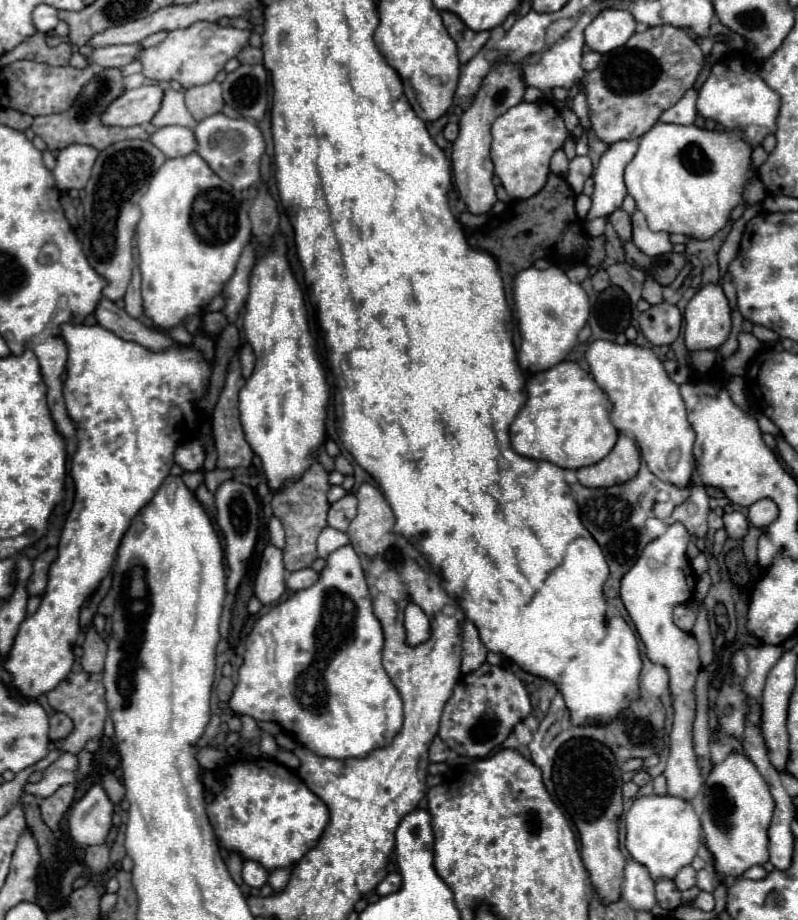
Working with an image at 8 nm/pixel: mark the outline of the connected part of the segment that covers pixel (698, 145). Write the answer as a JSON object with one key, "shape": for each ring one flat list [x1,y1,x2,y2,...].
{"shape":[[656,123,640,137,638,151,626,167,626,187,636,201,636,207,646,215,652,231,686,233,694,239,710,239,726,225,730,211,742,199,746,179,754,175,750,169,750,153,752,147,738,131,706,131,696,125]]}

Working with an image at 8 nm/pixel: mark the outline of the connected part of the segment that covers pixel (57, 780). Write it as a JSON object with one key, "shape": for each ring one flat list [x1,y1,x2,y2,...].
{"shape":[[62,753,42,775,38,783,27,783,24,791,36,797,50,797,58,787,74,783,78,773,78,757,72,753]]}

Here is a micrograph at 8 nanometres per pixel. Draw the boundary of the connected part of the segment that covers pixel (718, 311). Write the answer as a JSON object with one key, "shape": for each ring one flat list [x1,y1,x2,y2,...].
{"shape":[[720,283,696,291,684,309,684,341,690,351,718,349,730,335,730,303]]}

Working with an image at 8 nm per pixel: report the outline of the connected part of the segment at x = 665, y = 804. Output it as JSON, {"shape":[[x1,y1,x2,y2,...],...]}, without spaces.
{"shape":[[648,795,634,801,626,813,626,849,634,861,646,865,650,877,660,881,662,877,674,879,678,869,692,863,698,847,702,845,702,825,694,813,690,801,670,795]]}

